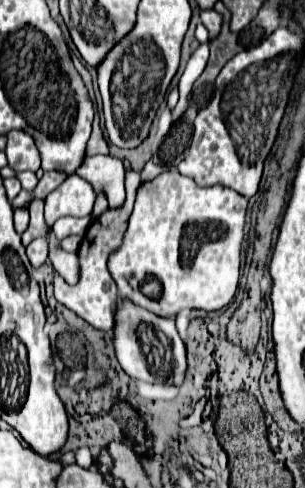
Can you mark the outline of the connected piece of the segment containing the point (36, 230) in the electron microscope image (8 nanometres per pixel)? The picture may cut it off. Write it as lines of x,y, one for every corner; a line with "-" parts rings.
31,204
31,220
29,220
29,226
27,230
21,234
23,238
23,246
27,246
33,238
39,238
39,236
47,236
51,228
45,224
43,220
43,204

